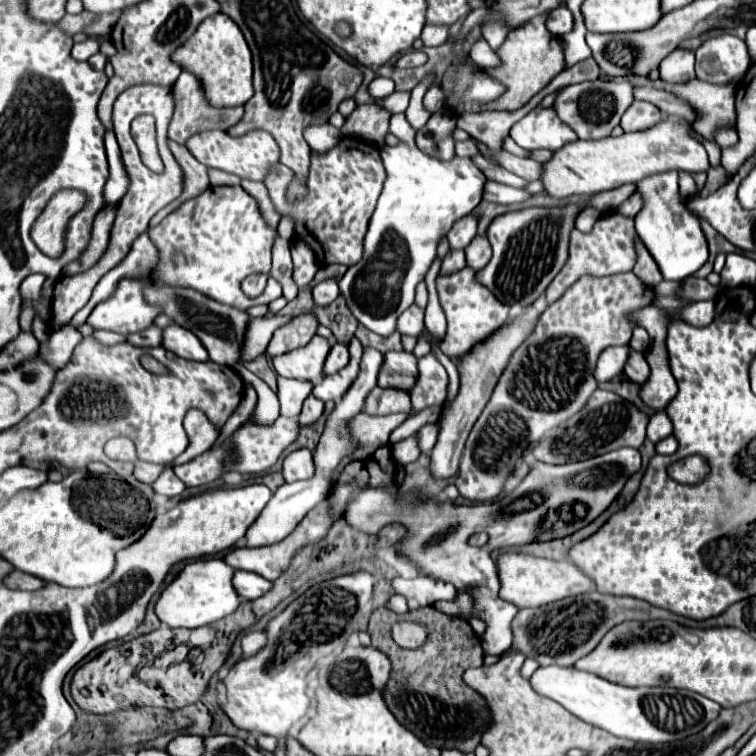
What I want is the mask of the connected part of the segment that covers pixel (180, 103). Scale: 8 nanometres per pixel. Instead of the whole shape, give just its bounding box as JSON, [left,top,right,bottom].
[169,71,245,145]

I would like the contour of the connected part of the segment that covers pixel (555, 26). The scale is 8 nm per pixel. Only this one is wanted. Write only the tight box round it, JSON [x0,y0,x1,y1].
[547,7,573,37]

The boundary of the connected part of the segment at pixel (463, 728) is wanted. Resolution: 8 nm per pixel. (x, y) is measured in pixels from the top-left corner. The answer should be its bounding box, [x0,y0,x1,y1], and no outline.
[369,607,491,753]

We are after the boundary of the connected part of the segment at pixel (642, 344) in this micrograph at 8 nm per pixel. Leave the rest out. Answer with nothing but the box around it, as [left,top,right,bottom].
[629,327,649,351]

